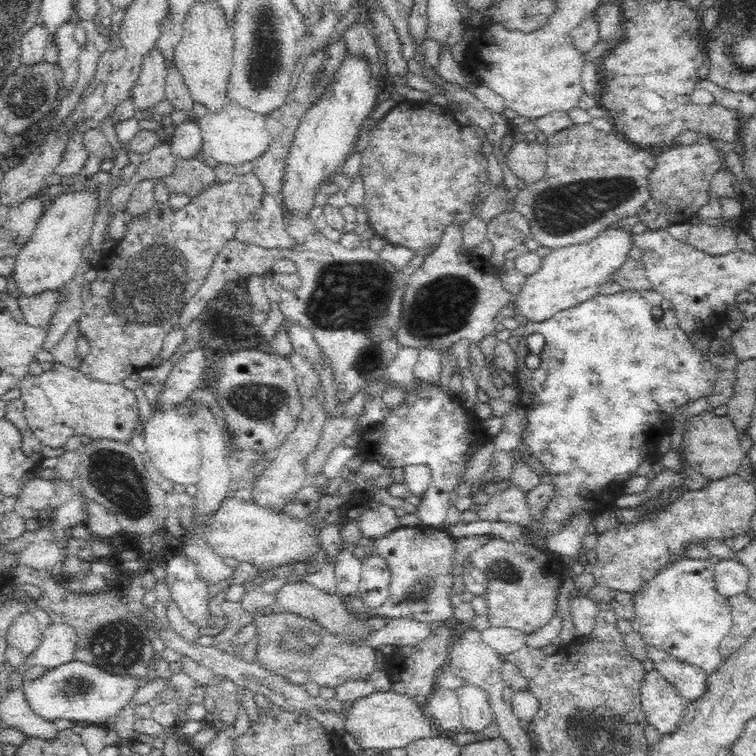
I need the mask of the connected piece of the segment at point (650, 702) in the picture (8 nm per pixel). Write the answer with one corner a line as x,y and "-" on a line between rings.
655,669
645,675
640,694
641,709
648,724
652,724
660,736
672,734
680,726
690,702

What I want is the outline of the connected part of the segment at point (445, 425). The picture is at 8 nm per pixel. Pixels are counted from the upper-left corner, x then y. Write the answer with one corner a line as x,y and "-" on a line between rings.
416,380
411,385
398,385
405,388
405,399
390,414
374,427
367,428
361,436
359,454
362,459
373,460
385,468
386,474
396,467
426,465
431,470
432,480
417,506
417,516
422,525
442,528
446,520
446,512
451,504
450,492
454,491
463,480
468,460
479,446
490,442
490,436
481,427
481,420
474,414
474,410
466,406
462,398
448,395
438,384

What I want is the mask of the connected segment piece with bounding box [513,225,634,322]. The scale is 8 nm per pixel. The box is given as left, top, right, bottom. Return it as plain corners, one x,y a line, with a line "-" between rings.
611,225
590,242
551,250
543,257
538,272
527,276
520,292
514,298
513,313
532,322
544,322
561,310
572,308
596,296
600,286
610,281
612,274
629,258
627,253
634,244
634,235
630,230
631,228
618,229

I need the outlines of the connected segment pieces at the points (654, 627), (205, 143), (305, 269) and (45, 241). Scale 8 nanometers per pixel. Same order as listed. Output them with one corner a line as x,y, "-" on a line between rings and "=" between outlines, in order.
683,556
664,566
646,586
634,594
636,616
630,620
632,629
642,634
650,647
658,648
690,666
714,674
724,660
719,653
720,644
732,629
732,614
729,600
715,589
715,564
709,559
692,559
=
228,102
217,113
206,113
197,120
201,131
202,152
205,157
212,157
219,164
237,166
254,162
260,158
271,142
267,130
266,116
252,112
234,102
=
316,236
293,249
285,250
282,259
290,259
297,265
297,274
302,278
300,286
294,291
281,290
280,298
272,298
278,309
288,319
295,320
312,331
316,342
323,348
330,361
334,382
338,390
337,406
346,404
356,392
366,388
374,380
382,379
384,370
396,358
401,346
395,334
400,322
401,304
408,279
390,262
382,259
370,247
349,249
339,242
=
92,190
60,194
50,200
50,206
37,220
36,228
22,250
14,256
15,268
12,277
22,297
31,297
45,290
61,290
76,275
82,248
92,236
94,218
100,212
99,195

